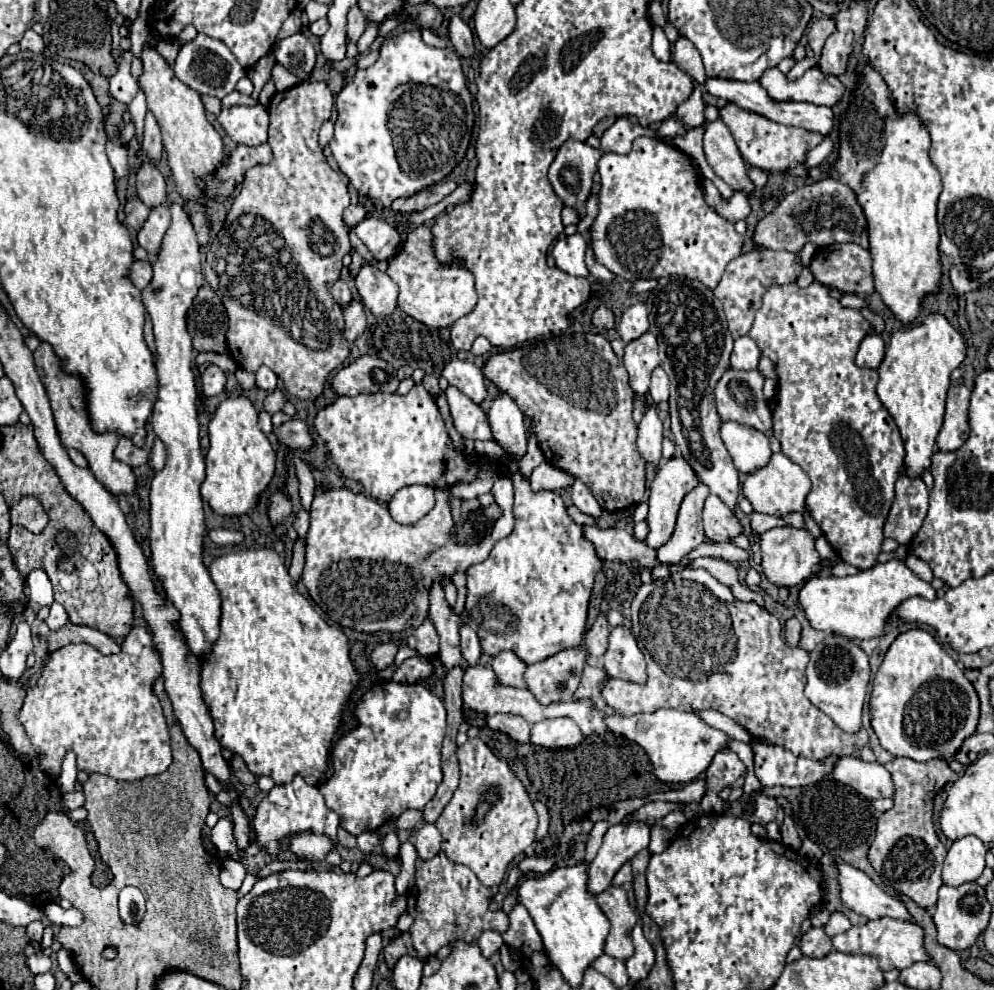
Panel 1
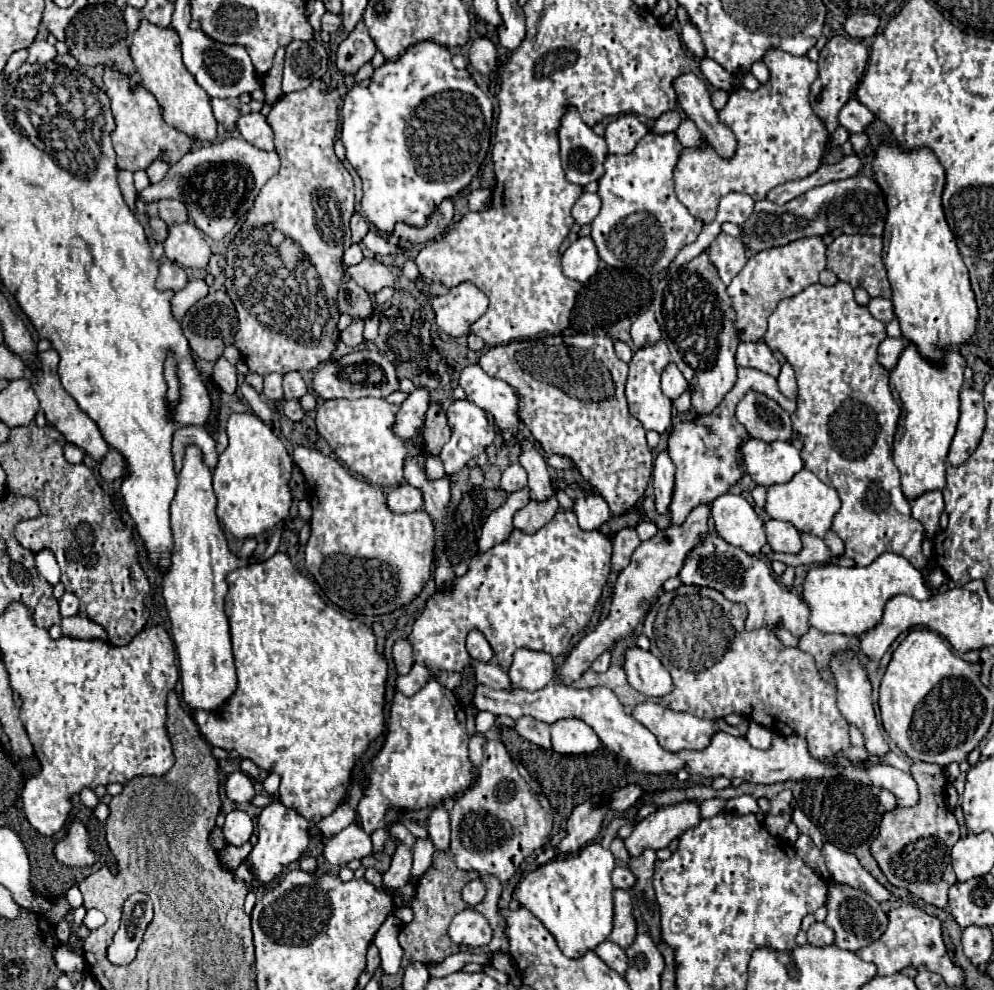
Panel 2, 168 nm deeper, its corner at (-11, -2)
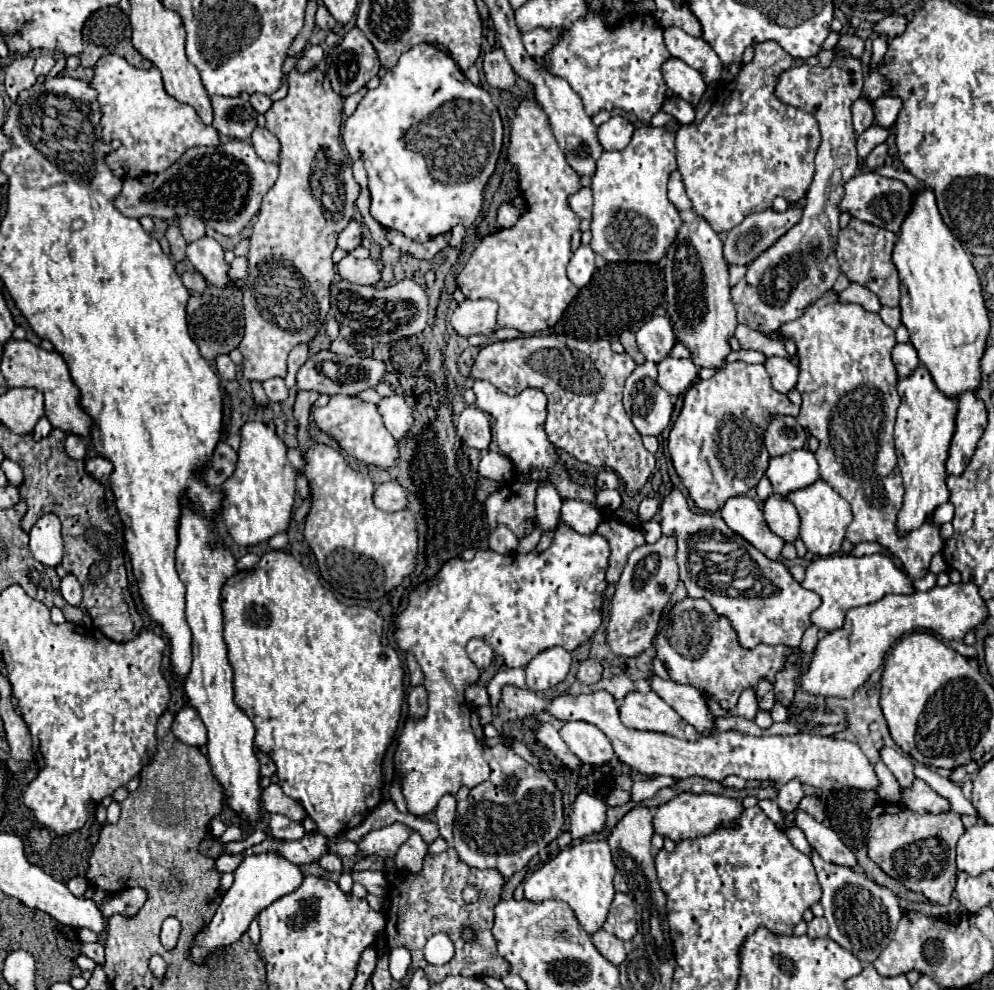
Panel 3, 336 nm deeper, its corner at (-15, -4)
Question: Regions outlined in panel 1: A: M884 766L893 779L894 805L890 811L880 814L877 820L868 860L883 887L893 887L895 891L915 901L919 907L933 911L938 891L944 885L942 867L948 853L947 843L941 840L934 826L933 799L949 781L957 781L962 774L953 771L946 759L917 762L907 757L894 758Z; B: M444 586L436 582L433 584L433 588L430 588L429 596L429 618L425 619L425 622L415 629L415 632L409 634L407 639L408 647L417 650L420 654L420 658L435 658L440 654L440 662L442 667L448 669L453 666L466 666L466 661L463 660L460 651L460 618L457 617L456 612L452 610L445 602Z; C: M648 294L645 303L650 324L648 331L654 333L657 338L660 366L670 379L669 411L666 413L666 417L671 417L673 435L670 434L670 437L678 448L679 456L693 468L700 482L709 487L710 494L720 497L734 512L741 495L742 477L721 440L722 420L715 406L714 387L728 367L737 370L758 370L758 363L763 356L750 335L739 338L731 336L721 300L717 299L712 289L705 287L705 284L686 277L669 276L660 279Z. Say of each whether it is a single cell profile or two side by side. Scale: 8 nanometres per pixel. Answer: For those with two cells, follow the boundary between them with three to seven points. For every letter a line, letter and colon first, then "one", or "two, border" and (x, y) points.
A: one
B: two, border (429, 617), (437, 633), (440, 653)
C: two, border (734, 338), (732, 351), (729, 356), (730, 365)

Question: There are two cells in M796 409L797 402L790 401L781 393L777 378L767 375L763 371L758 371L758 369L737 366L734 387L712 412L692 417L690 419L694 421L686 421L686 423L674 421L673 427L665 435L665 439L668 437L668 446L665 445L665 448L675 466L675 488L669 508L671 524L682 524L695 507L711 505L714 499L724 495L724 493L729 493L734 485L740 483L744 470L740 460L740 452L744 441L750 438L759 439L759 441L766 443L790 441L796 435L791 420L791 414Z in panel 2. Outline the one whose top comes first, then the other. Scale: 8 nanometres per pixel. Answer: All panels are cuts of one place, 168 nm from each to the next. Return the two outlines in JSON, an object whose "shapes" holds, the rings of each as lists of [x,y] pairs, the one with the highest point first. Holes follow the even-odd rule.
{"shapes":[[[[737,366],[737,378],[724,400],[712,412],[690,418],[694,421],[678,423],[674,421],[671,430],[666,433],[668,446],[665,445],[675,466],[675,488],[669,508],[671,524],[680,525],[691,511],[700,505],[711,505],[714,499],[729,493],[742,479],[744,470],[740,460],[741,445],[750,439],[748,431],[736,420],[736,406],[748,391],[767,394],[769,399],[778,402],[786,412],[793,414],[797,402],[790,401],[780,391],[777,378],[750,367]]],[[[748,391],[736,406],[736,420],[744,425],[749,436],[766,443],[790,441],[796,435],[791,414],[767,394]]]]}

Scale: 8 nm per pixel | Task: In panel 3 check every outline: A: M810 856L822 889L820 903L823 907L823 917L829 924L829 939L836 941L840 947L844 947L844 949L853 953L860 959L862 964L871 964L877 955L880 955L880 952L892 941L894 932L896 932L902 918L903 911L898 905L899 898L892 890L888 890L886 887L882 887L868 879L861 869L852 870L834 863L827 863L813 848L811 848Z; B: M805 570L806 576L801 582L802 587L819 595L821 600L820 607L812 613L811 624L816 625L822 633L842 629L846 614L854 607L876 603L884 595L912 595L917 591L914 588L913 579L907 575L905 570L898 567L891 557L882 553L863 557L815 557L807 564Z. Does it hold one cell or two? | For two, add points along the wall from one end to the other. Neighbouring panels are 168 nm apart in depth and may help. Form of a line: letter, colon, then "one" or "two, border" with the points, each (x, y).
A: one
B: one

